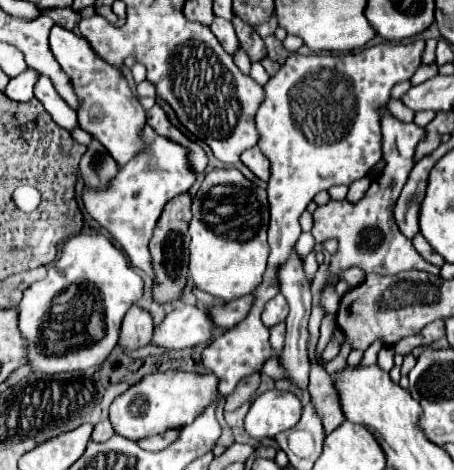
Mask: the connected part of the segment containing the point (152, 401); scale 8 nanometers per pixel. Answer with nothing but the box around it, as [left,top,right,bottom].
[110,370,218,440]

